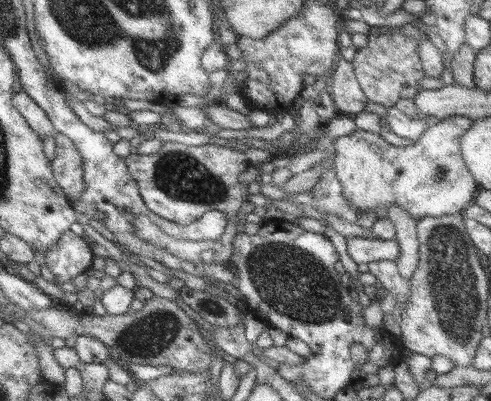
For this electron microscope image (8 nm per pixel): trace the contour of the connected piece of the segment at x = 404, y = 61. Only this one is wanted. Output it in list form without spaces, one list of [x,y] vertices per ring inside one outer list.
[[[369,32],[368,45],[357,50],[351,64],[366,98],[386,108],[399,100],[413,99],[422,90],[418,83],[426,78],[418,55],[418,40],[402,33],[377,36]]]

